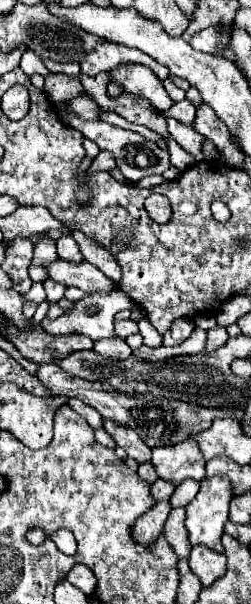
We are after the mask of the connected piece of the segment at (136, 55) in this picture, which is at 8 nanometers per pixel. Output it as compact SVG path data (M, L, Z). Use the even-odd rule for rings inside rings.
M116 42L98 44L90 54L86 54L86 58L80 62L80 66L82 66L82 74L96 76L100 72L114 70L120 64L134 64L134 62L152 68L152 72L160 80L166 80L166 76L168 76L168 68L158 64L148 54L144 54L140 50L134 50L134 48L128 48L128 46L122 46L122 44L116 44Z

